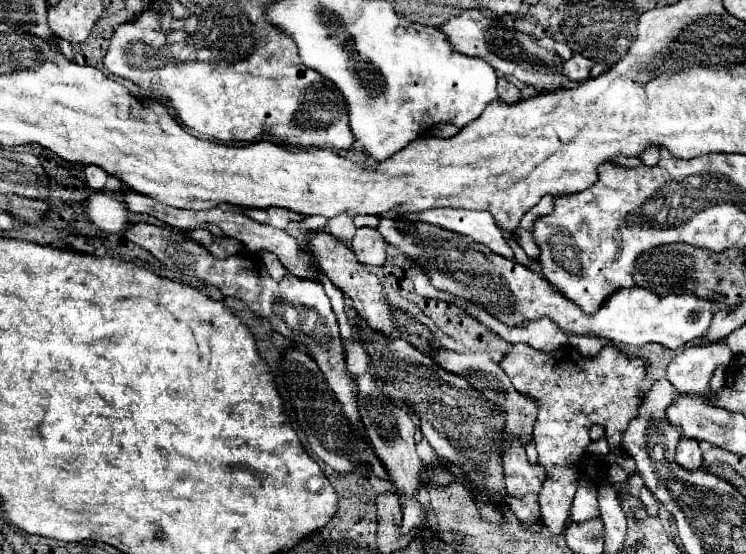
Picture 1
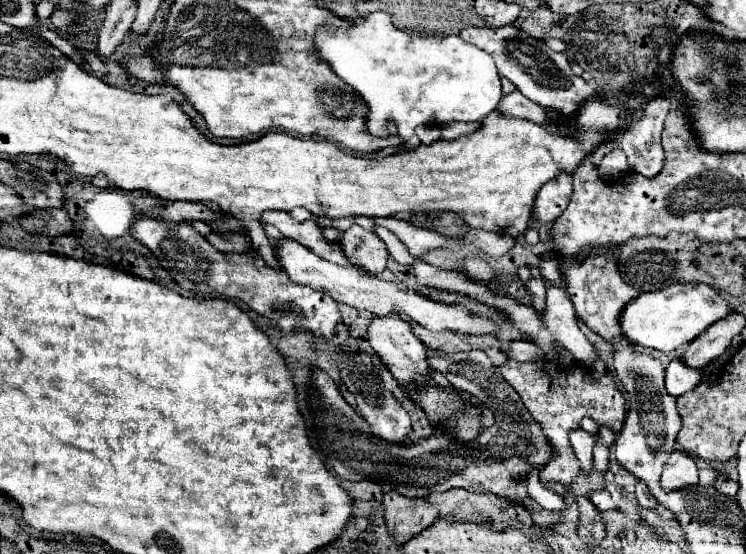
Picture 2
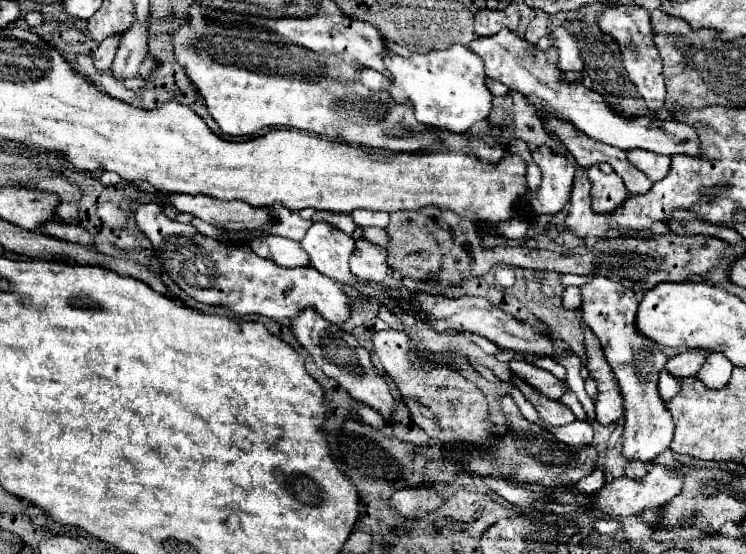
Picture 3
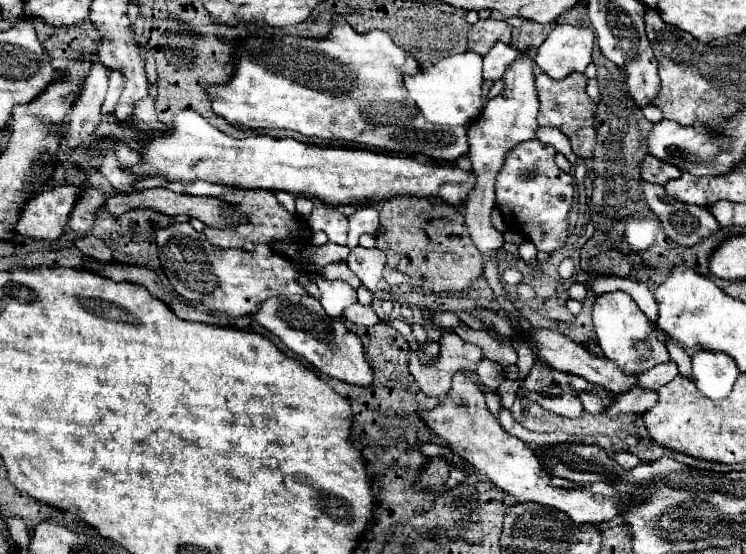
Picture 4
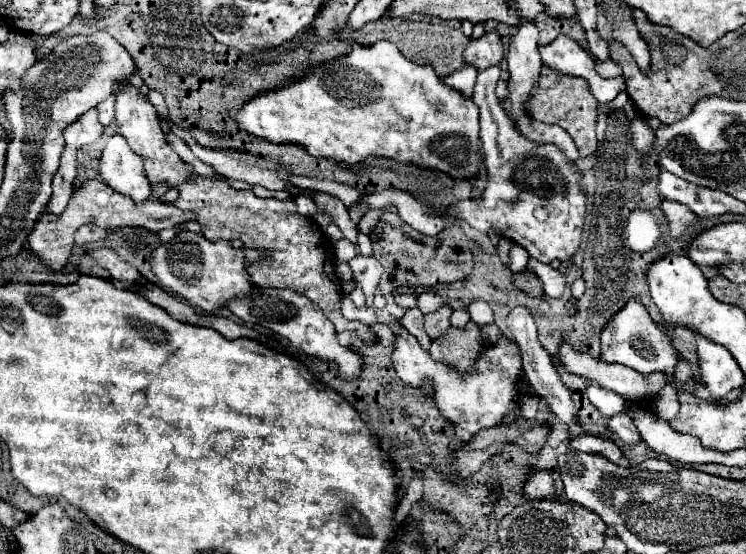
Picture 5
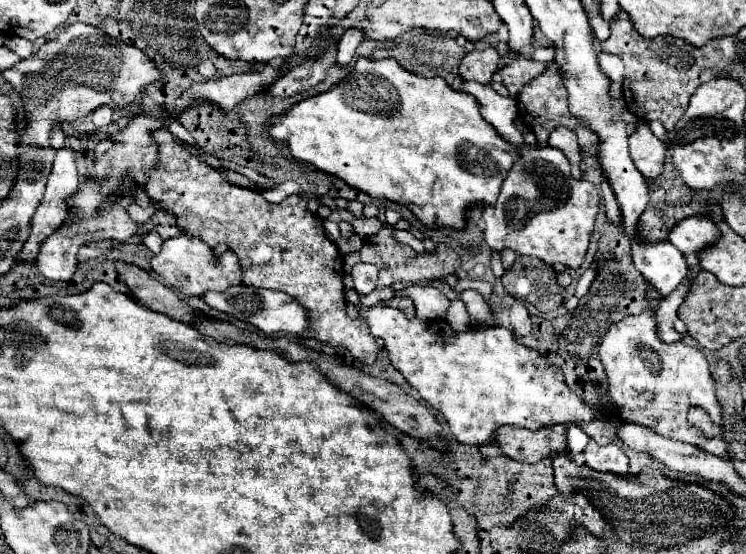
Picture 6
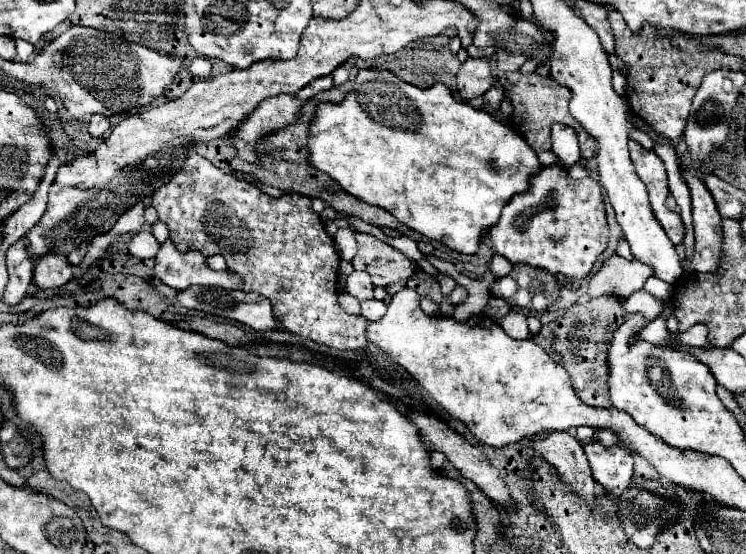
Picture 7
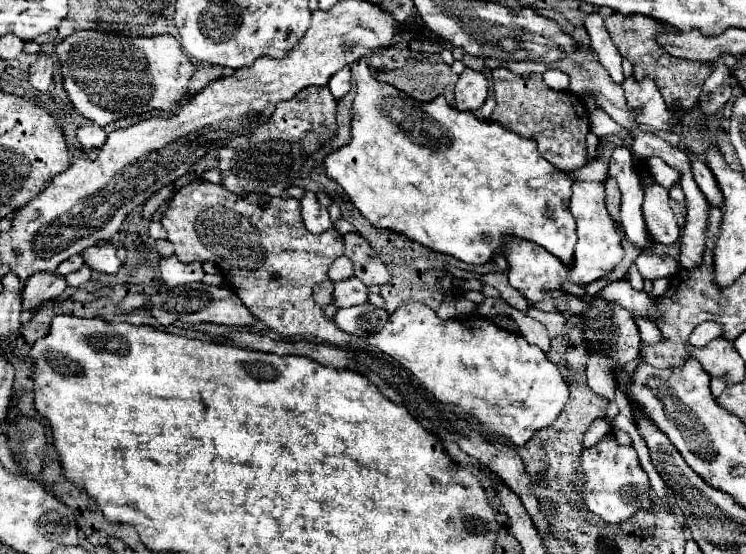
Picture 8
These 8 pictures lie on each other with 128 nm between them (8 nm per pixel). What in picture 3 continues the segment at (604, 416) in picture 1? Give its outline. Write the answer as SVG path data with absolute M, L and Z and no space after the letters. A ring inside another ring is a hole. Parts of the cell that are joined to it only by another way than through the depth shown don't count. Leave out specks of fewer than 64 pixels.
M512 374L510 382L520 388L520 392L526 396L526 400L536 408L536 412L538 412L538 416L540 416L542 422L546 422L550 426L566 426L566 424L570 424L570 422L576 420L574 412L568 406L564 406L558 400L550 400L550 398L542 396L536 388L532 388L528 382L524 382L516 374Z

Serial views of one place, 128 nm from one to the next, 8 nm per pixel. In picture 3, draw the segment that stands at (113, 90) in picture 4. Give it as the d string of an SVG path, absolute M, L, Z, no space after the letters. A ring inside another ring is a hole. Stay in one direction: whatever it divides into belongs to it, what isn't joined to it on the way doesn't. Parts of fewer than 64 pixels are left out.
M146 18L144 22L134 20L134 24L126 30L112 64L114 78L120 80L120 78L138 76L140 64L148 54L148 28L150 28L150 18Z

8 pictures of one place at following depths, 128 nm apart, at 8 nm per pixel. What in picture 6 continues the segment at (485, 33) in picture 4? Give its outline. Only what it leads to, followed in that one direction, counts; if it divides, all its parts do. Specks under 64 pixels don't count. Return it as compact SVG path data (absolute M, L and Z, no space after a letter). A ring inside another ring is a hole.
M488 46L486 50L468 52L460 62L460 76L464 80L476 80L480 84L492 82L492 74L498 70L498 50Z

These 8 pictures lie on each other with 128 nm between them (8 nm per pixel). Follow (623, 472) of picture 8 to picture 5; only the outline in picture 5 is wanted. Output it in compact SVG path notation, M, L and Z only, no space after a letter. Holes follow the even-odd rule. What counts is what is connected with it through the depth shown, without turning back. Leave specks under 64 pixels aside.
M578 434L569 438L569 446L582 452L600 452L608 460L612 460L618 466L630 466L628 458L622 454L622 450L608 438L594 436L594 434Z

